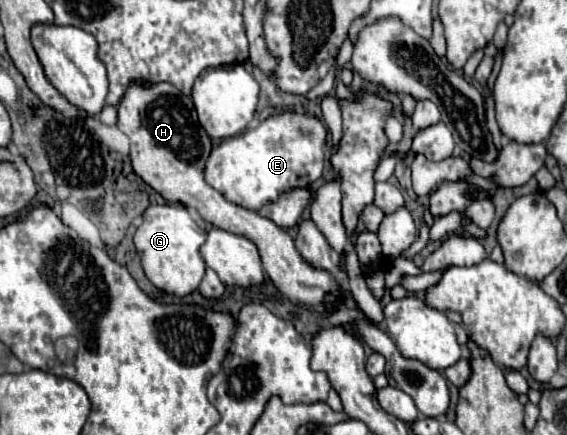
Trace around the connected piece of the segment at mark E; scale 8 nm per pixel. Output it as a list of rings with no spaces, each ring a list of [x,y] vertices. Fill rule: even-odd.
[[[300,112],[270,116],[256,128],[222,140],[222,144],[212,150],[204,170],[206,182],[228,202],[248,210],[260,210],[268,202],[278,200],[280,194],[294,188],[306,188],[322,176],[324,140],[326,128],[314,116]]]

